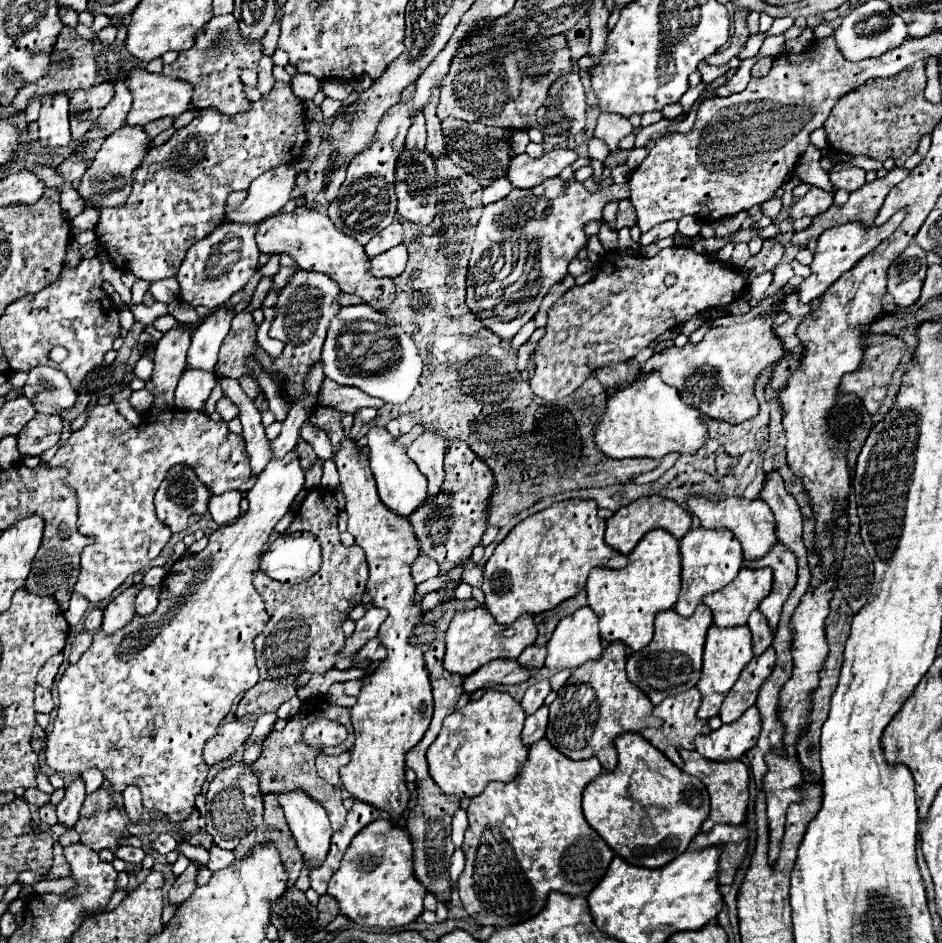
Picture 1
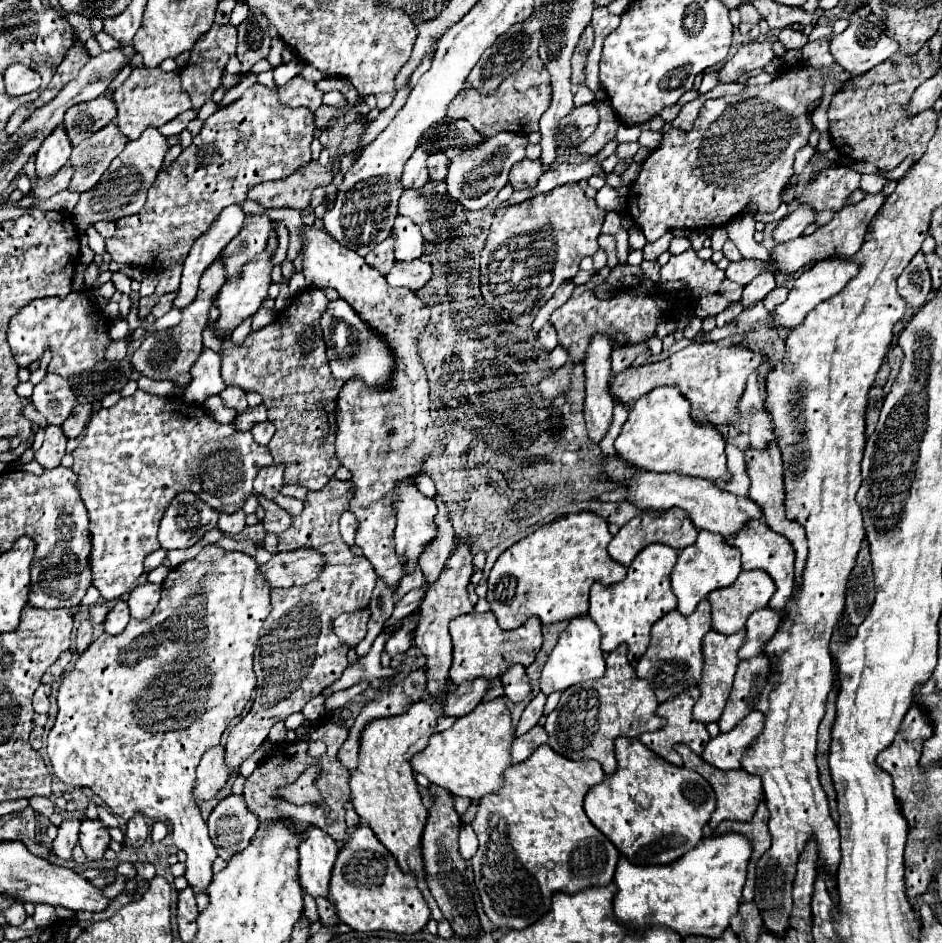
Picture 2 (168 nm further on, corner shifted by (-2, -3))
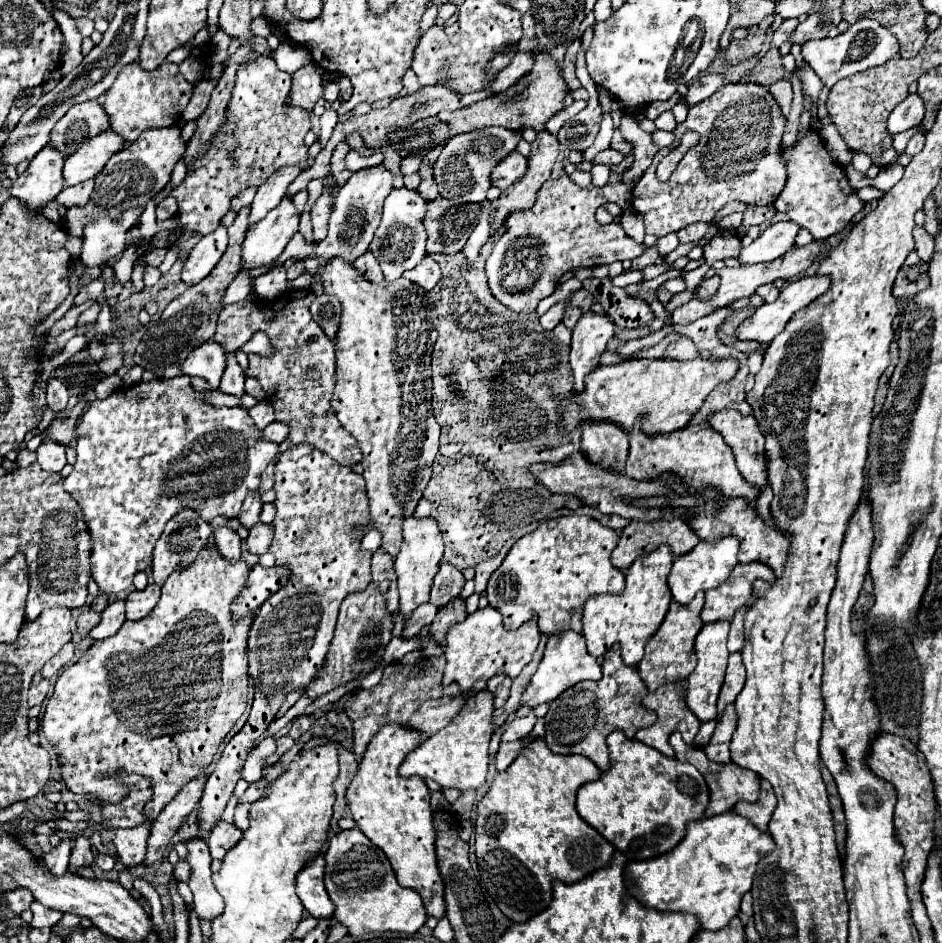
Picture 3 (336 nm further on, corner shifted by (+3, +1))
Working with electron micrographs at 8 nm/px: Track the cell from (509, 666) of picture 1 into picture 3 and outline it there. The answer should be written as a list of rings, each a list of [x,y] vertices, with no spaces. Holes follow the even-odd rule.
[[[440,697],[440,699],[426,701],[408,719],[406,727],[430,737],[430,735],[438,733],[440,729],[444,729],[450,723],[450,719],[454,719],[454,715],[460,711],[464,701],[466,701],[466,697]]]

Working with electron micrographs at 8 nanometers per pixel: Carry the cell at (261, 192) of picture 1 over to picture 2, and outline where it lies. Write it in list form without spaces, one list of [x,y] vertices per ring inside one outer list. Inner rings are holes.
[[[229,205],[211,223],[207,233],[203,233],[193,243],[193,247],[185,259],[185,265],[183,265],[183,275],[181,275],[181,285],[179,285],[177,297],[173,299],[175,307],[183,309],[195,299],[203,271],[217,259],[221,249],[243,229],[245,217],[247,215],[243,213],[241,205]]]

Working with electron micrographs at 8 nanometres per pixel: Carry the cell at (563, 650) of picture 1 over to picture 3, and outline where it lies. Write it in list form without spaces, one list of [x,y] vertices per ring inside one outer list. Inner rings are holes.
[[[566,631],[566,633],[560,633],[560,635],[552,635],[552,637],[548,637],[544,657],[542,657],[536,673],[532,675],[530,685],[522,693],[520,705],[526,705],[526,707],[534,709],[542,703],[554,701],[560,693],[564,693],[568,687],[572,687],[580,681],[586,681],[586,679],[600,681],[600,677],[602,677],[600,663],[586,651],[586,643],[584,643],[584,637],[580,633]]]

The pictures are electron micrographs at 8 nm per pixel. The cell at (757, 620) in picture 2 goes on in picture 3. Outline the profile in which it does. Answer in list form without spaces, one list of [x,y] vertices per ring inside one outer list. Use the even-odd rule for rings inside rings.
[[[740,607],[736,611],[736,617],[732,621],[732,627],[730,627],[730,635],[728,635],[728,651],[734,653],[734,651],[740,651],[742,649],[742,641],[744,641],[744,613],[746,613],[746,607]]]

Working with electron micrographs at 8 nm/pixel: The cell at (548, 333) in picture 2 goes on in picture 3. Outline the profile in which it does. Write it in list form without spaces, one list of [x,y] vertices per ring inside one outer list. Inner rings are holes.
[[[566,299],[566,301],[560,301],[560,303],[556,303],[554,307],[550,307],[550,309],[540,317],[540,323],[544,325],[546,331],[552,331],[552,329],[562,321],[562,315],[564,315],[568,303],[570,303],[568,299]]]

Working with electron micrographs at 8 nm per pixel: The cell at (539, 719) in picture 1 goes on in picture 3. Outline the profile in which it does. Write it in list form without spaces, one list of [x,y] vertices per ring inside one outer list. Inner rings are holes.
[[[512,741],[512,743],[500,743],[500,749],[498,749],[498,755],[496,755],[496,769],[498,771],[504,771],[516,757],[518,753],[522,751],[522,747],[528,745],[528,743],[522,743],[522,741]]]

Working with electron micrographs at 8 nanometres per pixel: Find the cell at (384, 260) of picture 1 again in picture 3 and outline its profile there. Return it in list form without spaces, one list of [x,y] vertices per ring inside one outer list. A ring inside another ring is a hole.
[[[426,255],[412,271],[406,271],[404,277],[408,281],[414,281],[416,285],[424,287],[426,291],[430,291],[442,279],[442,271],[440,271],[440,265],[430,255]]]

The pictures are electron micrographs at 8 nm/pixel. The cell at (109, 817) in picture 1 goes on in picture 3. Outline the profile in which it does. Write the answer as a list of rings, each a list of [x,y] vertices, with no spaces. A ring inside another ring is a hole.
[[[80,835],[74,841],[74,847],[72,847],[68,871],[70,873],[78,873],[82,867],[90,867],[92,861],[94,861],[94,855],[92,855],[92,849],[90,849],[90,841],[88,841],[86,835]]]

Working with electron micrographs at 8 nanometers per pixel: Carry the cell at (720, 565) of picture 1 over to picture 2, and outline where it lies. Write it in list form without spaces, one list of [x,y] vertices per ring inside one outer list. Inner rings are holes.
[[[699,531],[697,541],[679,553],[677,565],[673,567],[673,573],[671,573],[671,589],[677,595],[679,613],[691,615],[695,611],[697,603],[701,599],[705,599],[711,591],[729,587],[737,579],[737,575],[741,573],[739,559],[741,559],[741,553],[737,551],[737,547],[729,545],[723,535]]]

